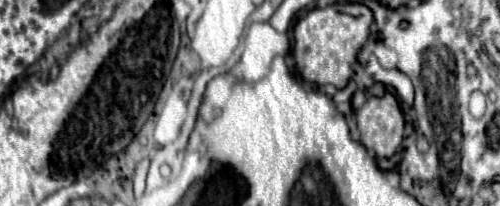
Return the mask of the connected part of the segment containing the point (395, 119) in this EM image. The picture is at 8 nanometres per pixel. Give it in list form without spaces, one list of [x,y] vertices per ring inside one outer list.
[[[393,94],[369,98],[357,112],[361,144],[377,158],[391,158],[403,142],[405,118]]]

